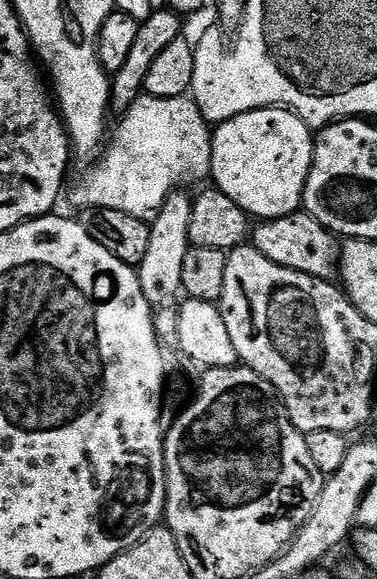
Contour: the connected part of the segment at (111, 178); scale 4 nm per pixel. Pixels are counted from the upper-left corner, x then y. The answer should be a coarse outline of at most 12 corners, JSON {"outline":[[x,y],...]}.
{"outline":[[142,93],[73,189],[80,209],[151,221],[209,178],[195,99]]}

